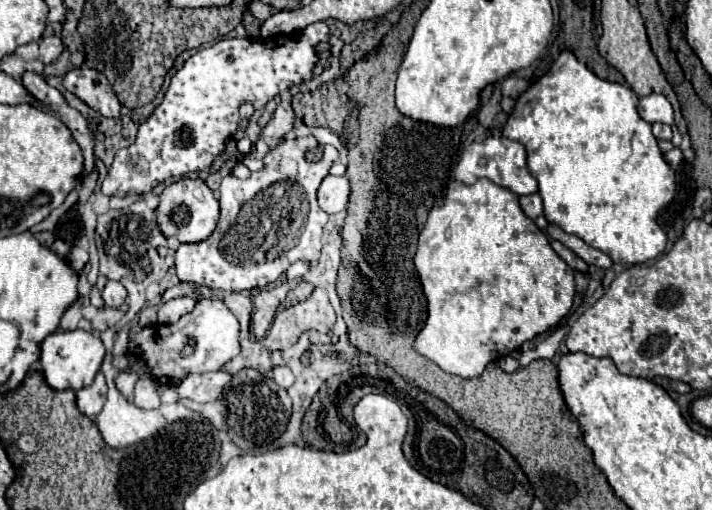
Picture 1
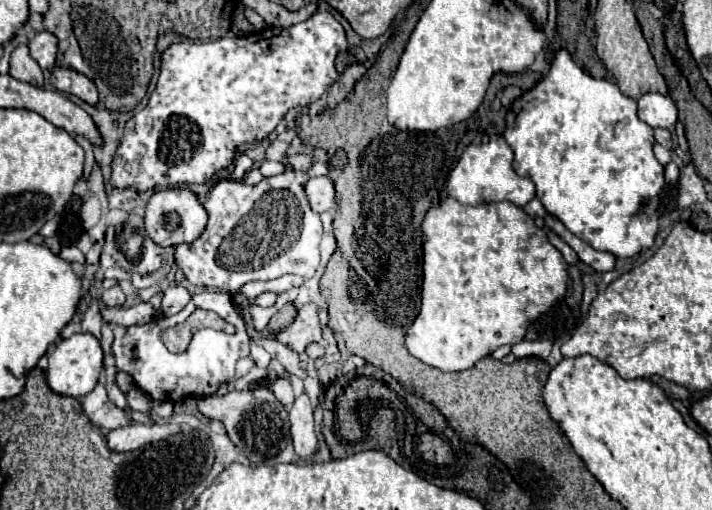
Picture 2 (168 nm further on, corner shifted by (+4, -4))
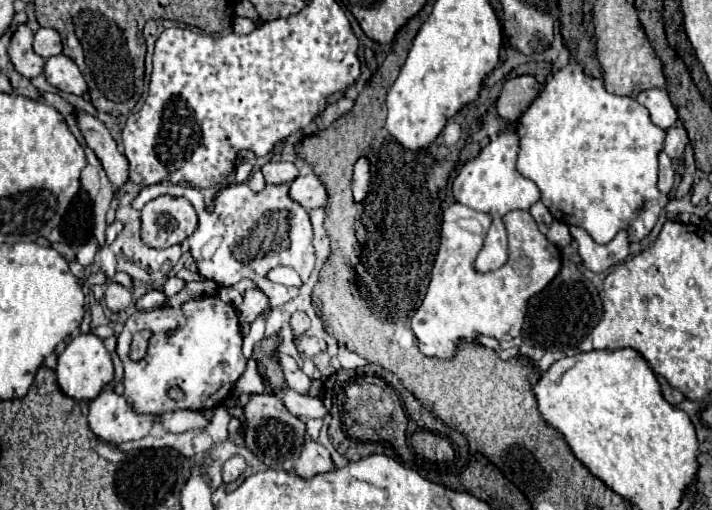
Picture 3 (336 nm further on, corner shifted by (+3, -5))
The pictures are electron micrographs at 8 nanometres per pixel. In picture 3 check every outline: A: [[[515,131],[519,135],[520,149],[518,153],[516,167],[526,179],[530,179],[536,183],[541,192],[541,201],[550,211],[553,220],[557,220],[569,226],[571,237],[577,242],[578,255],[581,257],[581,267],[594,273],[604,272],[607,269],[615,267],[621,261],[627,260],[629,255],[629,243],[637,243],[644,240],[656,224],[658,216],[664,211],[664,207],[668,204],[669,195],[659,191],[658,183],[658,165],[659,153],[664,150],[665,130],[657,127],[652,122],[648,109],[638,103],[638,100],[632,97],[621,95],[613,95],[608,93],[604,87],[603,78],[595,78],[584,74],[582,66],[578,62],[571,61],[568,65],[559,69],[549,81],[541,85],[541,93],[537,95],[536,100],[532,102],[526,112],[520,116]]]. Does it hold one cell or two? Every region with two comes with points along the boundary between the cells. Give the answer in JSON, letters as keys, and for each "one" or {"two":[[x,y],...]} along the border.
{"A":{"two":[[569,226],[580,226],[600,243],[606,242],[624,229],[629,242]]}}

